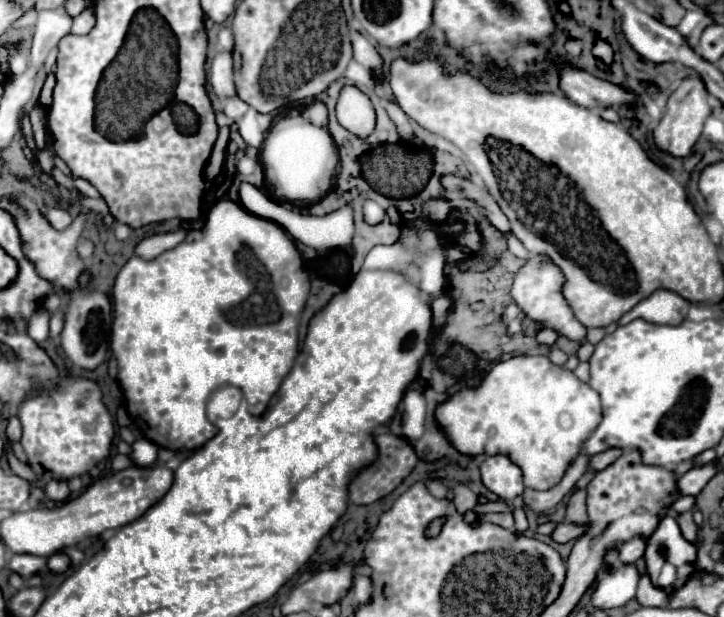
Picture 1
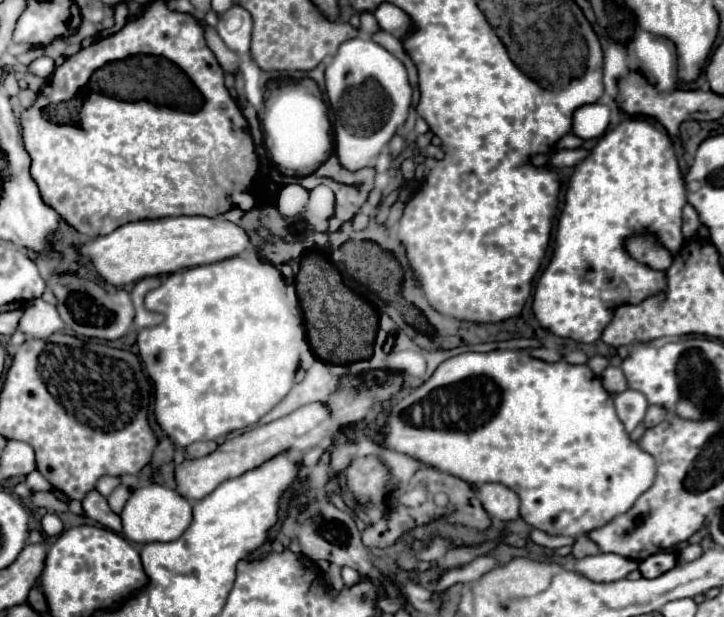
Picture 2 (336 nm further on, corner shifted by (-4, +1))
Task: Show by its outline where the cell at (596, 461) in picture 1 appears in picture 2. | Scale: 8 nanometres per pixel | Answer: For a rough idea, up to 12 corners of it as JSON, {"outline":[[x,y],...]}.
{"outline":[[648,406],[646,428],[660,424],[668,412],[662,406]]}

